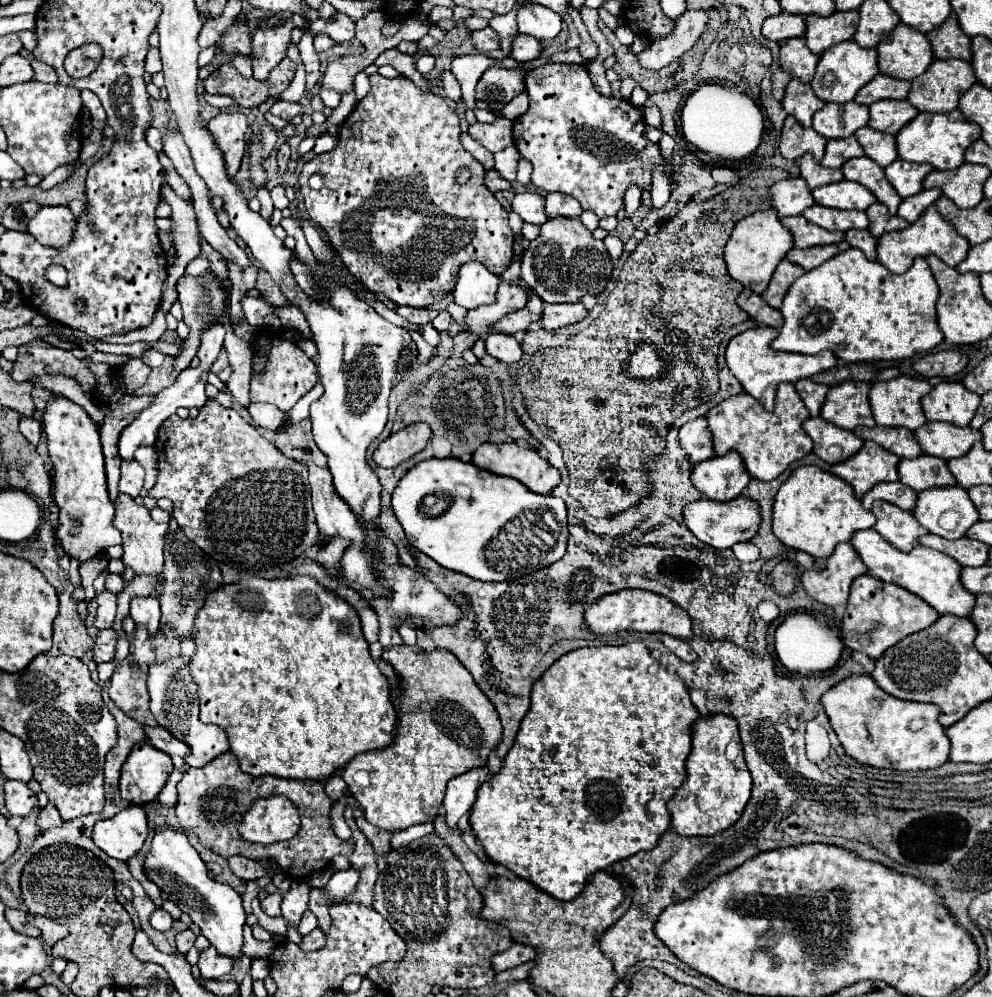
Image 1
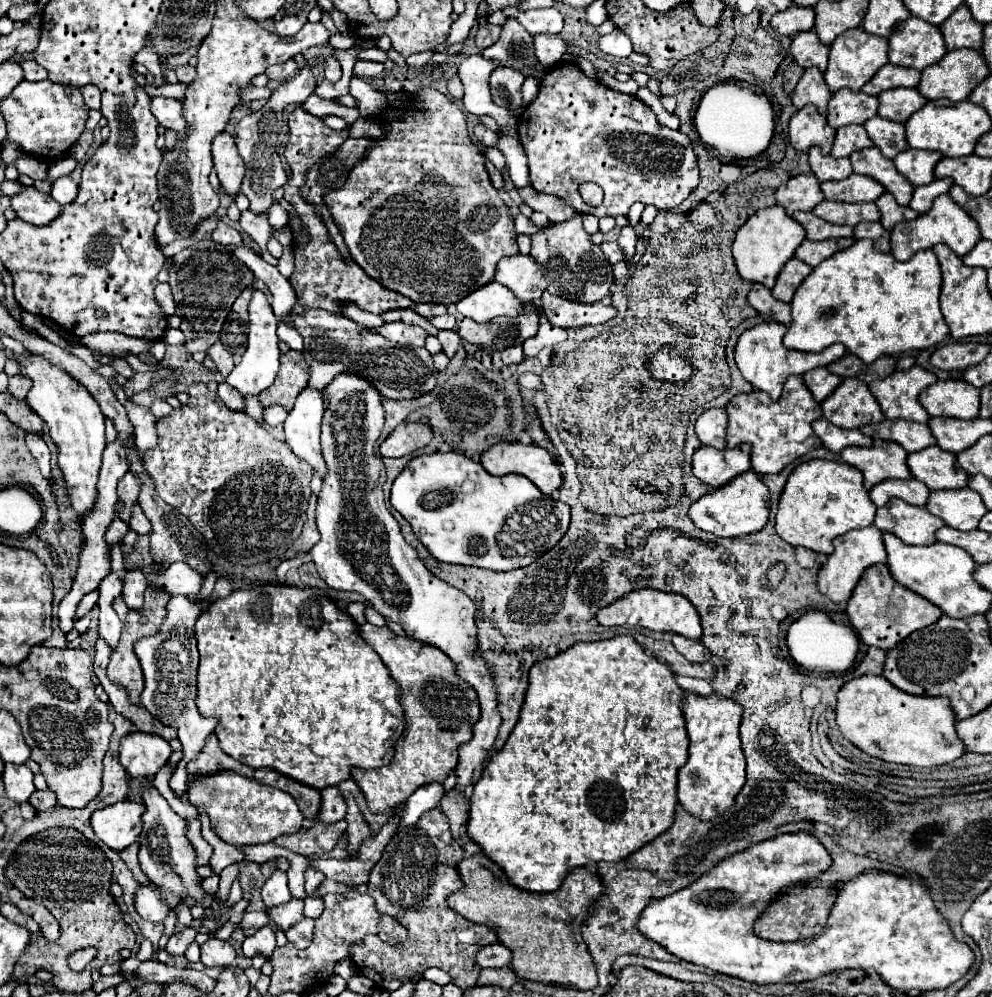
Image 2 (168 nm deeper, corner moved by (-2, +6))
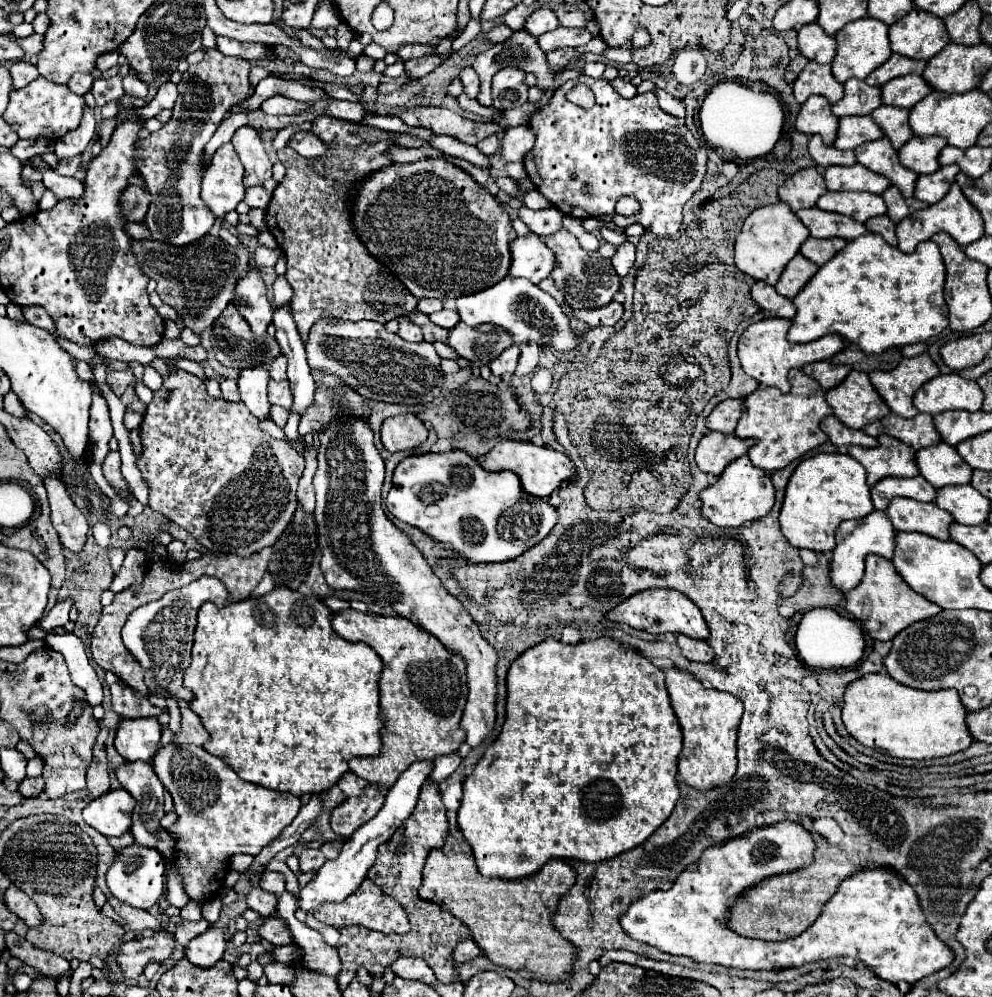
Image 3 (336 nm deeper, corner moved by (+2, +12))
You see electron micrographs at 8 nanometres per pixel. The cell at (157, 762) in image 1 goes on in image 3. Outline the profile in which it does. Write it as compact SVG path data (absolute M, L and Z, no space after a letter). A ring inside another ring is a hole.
M123 719L117 729L115 749L127 761L151 761L159 751L161 725L151 719Z

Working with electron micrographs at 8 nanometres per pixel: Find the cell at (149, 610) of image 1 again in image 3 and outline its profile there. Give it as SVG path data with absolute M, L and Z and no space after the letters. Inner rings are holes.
M129 549L125 553L125 563L121 567L121 571L115 575L113 583L111 583L111 591L121 593L131 585L139 585L143 583L143 575L145 575L145 551L141 549Z

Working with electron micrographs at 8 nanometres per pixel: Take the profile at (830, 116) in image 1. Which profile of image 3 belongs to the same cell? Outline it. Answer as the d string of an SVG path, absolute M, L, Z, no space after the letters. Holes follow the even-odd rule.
M849 79L849 81L845 81L843 99L833 105L833 113L837 117L869 115L879 105L881 105L879 87L871 87L865 81L859 81L859 79Z

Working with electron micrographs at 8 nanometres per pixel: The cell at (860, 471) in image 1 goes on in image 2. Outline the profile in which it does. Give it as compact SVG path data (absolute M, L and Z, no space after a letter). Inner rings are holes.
M875 439L873 447L845 447L841 451L841 459L863 473L867 491L885 479L911 477L907 467L907 451L891 441Z

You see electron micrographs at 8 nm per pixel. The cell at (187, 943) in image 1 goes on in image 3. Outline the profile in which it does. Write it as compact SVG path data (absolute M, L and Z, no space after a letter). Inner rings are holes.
M169 931L155 933L149 939L133 939L127 943L121 943L119 947L119 965L127 979L135 979L143 973L145 965L153 961L165 961L175 951L175 937Z

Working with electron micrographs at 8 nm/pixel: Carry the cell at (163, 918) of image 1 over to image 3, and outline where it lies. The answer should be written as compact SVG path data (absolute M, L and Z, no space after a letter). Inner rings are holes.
M137 843L125 847L121 853L117 853L107 873L107 885L119 901L125 901L137 909L151 909L159 903L165 891L165 863L161 853L157 849L147 849Z

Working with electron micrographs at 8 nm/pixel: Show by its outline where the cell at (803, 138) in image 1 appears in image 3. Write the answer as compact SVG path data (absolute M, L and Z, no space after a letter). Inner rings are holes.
M811 95L803 105L795 121L795 129L805 135L821 135L823 143L833 145L839 119L831 113L831 105L821 95Z

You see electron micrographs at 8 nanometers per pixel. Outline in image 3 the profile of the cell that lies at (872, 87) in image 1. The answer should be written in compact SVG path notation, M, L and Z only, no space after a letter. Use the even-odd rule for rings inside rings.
M893 53L881 67L877 67L873 73L867 75L865 83L867 85L875 85L875 87L881 87L883 83L895 79L895 77L903 77L903 75L915 75L915 73L923 73L925 69L925 61L917 61L917 59L909 59L909 57L903 57L903 55L897 55Z

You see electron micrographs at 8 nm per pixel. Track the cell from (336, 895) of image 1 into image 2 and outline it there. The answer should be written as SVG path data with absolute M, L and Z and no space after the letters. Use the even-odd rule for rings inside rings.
M431 781L423 787L419 787L405 803L405 809L403 809L403 815L401 815L401 827L403 825L413 825L415 821L419 821L419 817L437 807L441 803L445 795L445 789L443 789L443 783L439 781Z

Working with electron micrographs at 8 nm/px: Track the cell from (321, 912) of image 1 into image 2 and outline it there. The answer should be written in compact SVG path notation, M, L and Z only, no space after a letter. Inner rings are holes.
M309 867L309 869L305 871L305 891L307 891L307 895L317 895L317 885L319 885L323 879L325 879L325 877L323 877L321 871Z

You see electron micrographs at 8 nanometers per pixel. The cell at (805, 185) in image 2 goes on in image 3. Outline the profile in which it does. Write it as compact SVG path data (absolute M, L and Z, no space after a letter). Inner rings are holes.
M817 167L801 169L793 173L781 187L779 187L779 199L787 203L793 211L815 207L817 199L827 193L823 173Z

